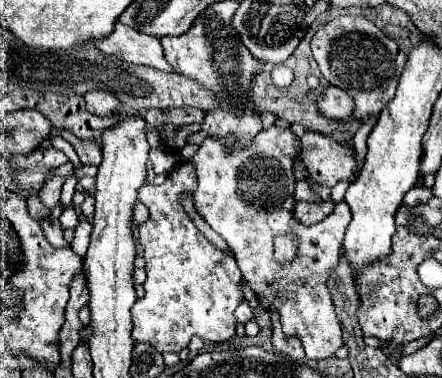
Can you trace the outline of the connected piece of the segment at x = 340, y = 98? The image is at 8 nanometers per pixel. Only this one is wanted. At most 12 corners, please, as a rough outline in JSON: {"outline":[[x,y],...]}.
{"outline":[[328,84],[316,102],[322,116],[350,120],[354,102]]}

